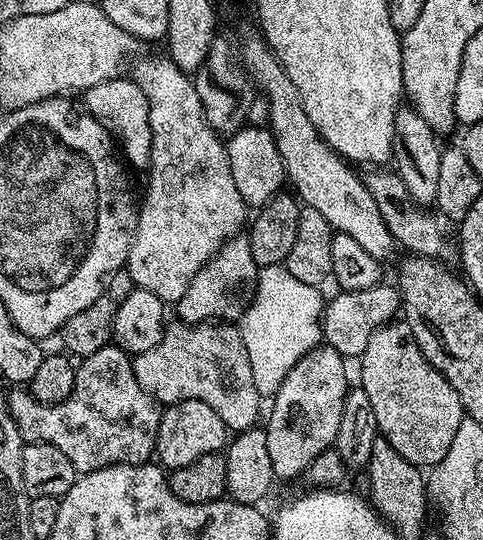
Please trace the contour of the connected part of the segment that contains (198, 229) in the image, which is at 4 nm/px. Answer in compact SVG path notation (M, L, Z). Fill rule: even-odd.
M169 55L137 60L133 61L132 79L140 90L144 90L150 107L150 181L146 184L146 197L140 200L138 225L124 268L135 288L148 290L164 302L177 302L188 290L192 278L196 278L198 271L218 253L218 247L243 231L248 209L244 198L240 198L240 190L236 190L236 182L232 182L223 137L215 134L212 126L208 126L208 118L204 118L204 106L200 106L200 94L196 94L193 79L181 72Z

